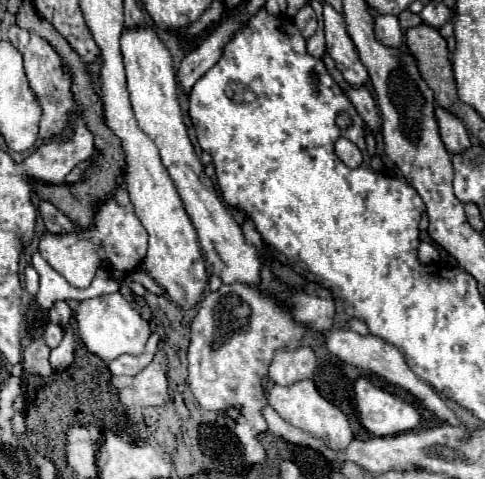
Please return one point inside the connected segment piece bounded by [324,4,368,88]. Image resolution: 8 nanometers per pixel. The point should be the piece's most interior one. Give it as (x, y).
(339, 46)

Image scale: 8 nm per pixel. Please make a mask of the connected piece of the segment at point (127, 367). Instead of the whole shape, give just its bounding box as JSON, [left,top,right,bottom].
[108,320,158,376]

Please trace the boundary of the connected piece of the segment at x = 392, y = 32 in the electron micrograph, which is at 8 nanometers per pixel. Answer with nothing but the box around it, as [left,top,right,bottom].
[376,14,404,48]

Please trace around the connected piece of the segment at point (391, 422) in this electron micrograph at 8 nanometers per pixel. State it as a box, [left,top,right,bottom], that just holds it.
[354,378,420,436]

